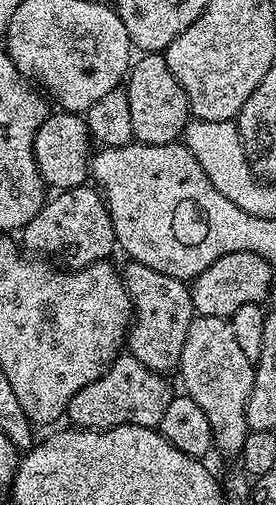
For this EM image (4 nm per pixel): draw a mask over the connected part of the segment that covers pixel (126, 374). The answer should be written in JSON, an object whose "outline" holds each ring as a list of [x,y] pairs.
{"outline":[[[120,355],[97,380],[73,395],[65,414],[66,420],[71,420],[68,422],[80,429],[110,429],[113,425],[158,426],[173,396],[167,380],[164,374],[145,367],[145,363],[137,363],[135,357]]]}

